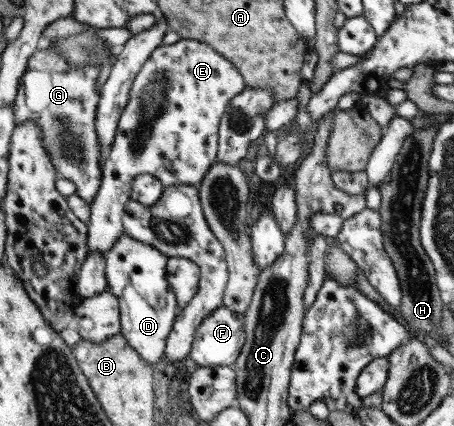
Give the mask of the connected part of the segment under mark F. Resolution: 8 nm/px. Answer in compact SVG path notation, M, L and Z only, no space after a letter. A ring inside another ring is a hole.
M220 305L195 330L191 359L201 367L232 366L245 344L244 314Z

